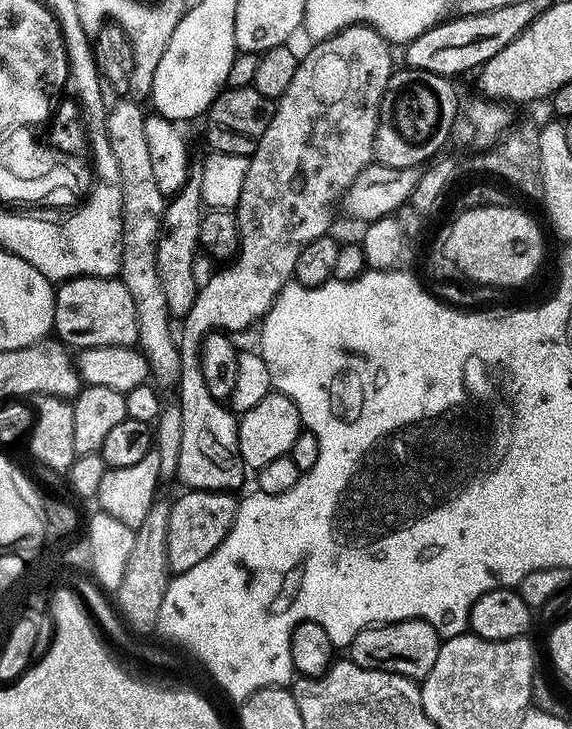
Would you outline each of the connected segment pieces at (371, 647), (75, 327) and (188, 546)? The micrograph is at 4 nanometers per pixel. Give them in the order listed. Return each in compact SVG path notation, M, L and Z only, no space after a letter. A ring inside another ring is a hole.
M399 620L381 628L367 628L354 638L350 638L347 654L354 662L367 668L383 672L398 672L401 676L424 678L431 671L436 660L436 653L442 643L441 637L436 637L437 625L425 620Z
M70 276L59 281L53 293L54 330L62 338L69 336L75 344L131 344L135 345L142 334L141 315L126 282L118 276Z
M192 486L182 493L170 518L169 562L176 572L202 566L220 549L232 531L241 503L242 496L232 486Z

